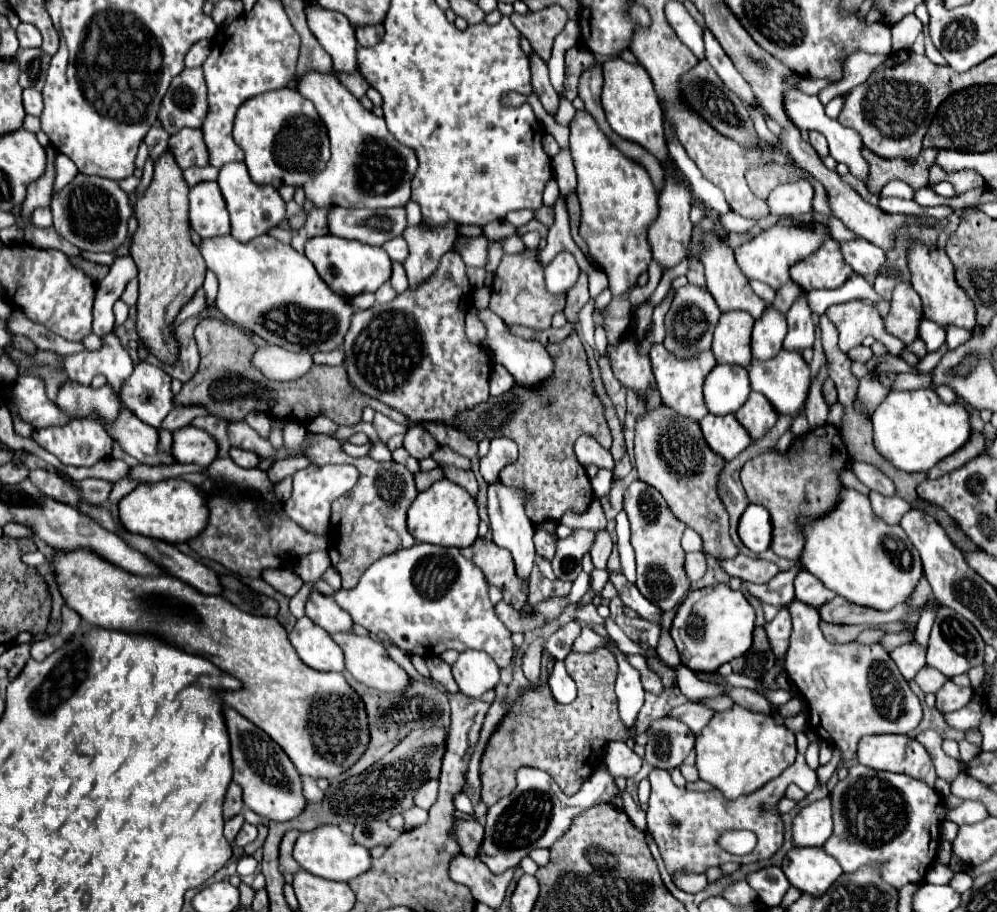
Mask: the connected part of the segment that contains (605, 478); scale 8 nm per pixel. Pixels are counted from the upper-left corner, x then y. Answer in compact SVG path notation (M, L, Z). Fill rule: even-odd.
M599 470L597 476L591 480L591 486L593 486L593 494L597 498L605 496L609 490L611 490L611 484L613 484L613 474L609 470Z

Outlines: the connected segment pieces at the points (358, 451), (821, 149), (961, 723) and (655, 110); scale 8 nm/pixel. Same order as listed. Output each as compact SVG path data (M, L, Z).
M345 442L345 444L341 446L341 450L343 450L347 456L353 456L353 458L367 456L367 450L369 450L369 448L371 448L371 442L367 442L367 444L363 444L363 446L355 446L355 444Z
M809 132L809 142L811 142L811 146L817 150L819 156L829 156L827 140L823 138L823 134L819 134L819 132Z
M971 700L965 706L965 712L957 712L957 714L945 714L949 726L957 728L957 730L969 730L969 728L977 728L979 726L979 718L981 718L981 706L977 700Z
M611 58L603 62L603 110L607 114L609 126L621 136L631 142L641 144L645 150L649 150L659 162L665 166L671 166L669 162L669 152L665 144L665 134L663 134L663 112L659 106L657 92L653 88L653 82L647 74L647 70L639 64L629 64L621 58Z

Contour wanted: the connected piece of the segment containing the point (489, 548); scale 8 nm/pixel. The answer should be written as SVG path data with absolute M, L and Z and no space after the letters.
M478 537L470 547L460 551L483 570L489 584L497 586L503 592L503 600L509 606L521 610L527 604L529 586L517 576L509 550L495 546L495 542L491 540Z

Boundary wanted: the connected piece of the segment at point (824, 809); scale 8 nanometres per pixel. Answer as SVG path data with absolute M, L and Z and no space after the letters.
M831 798L811 802L793 820L795 846L823 846L833 834Z

